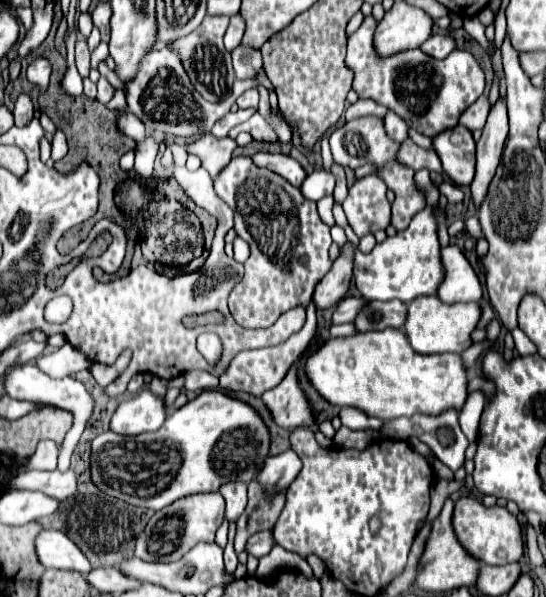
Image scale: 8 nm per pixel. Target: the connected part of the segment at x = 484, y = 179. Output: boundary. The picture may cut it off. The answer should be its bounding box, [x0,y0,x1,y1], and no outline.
[471,96,509,208]

